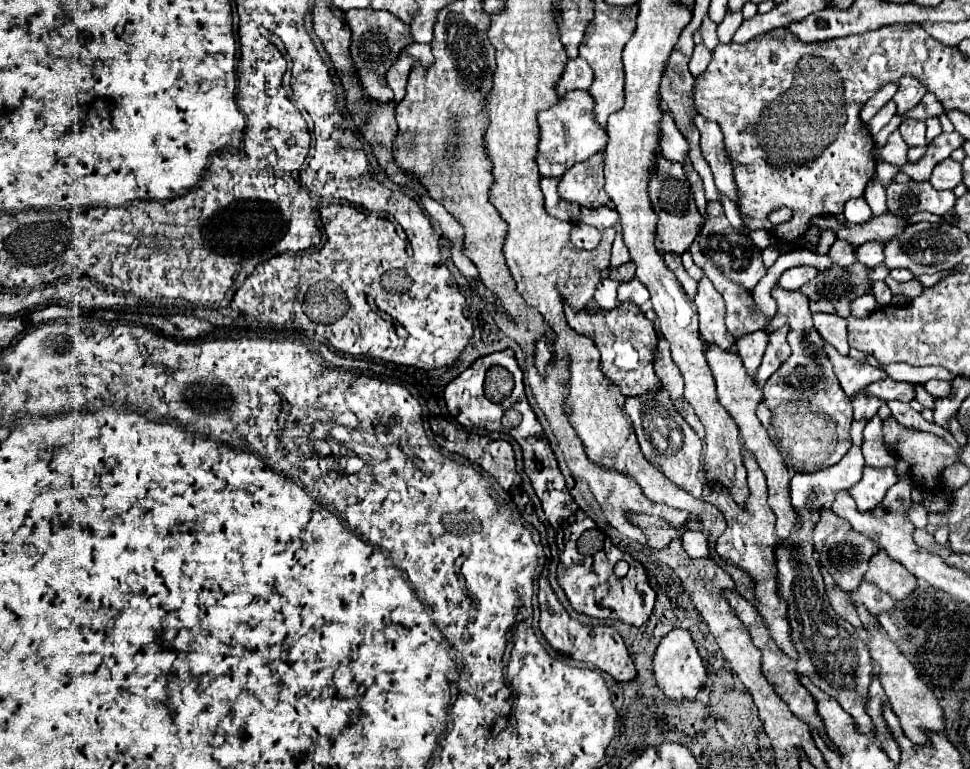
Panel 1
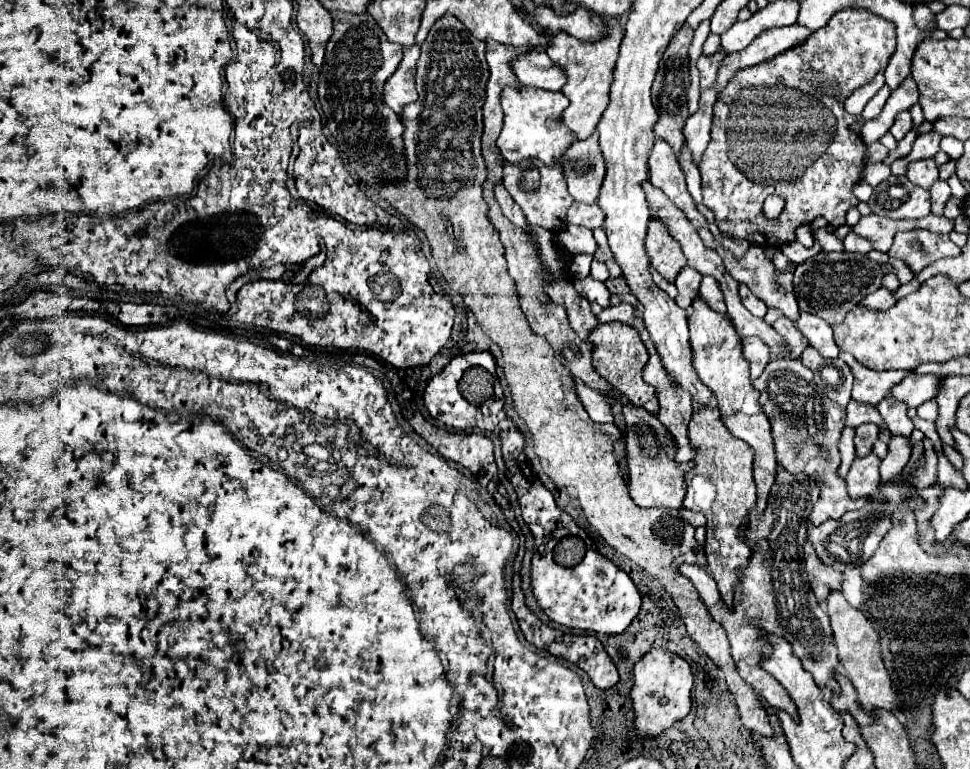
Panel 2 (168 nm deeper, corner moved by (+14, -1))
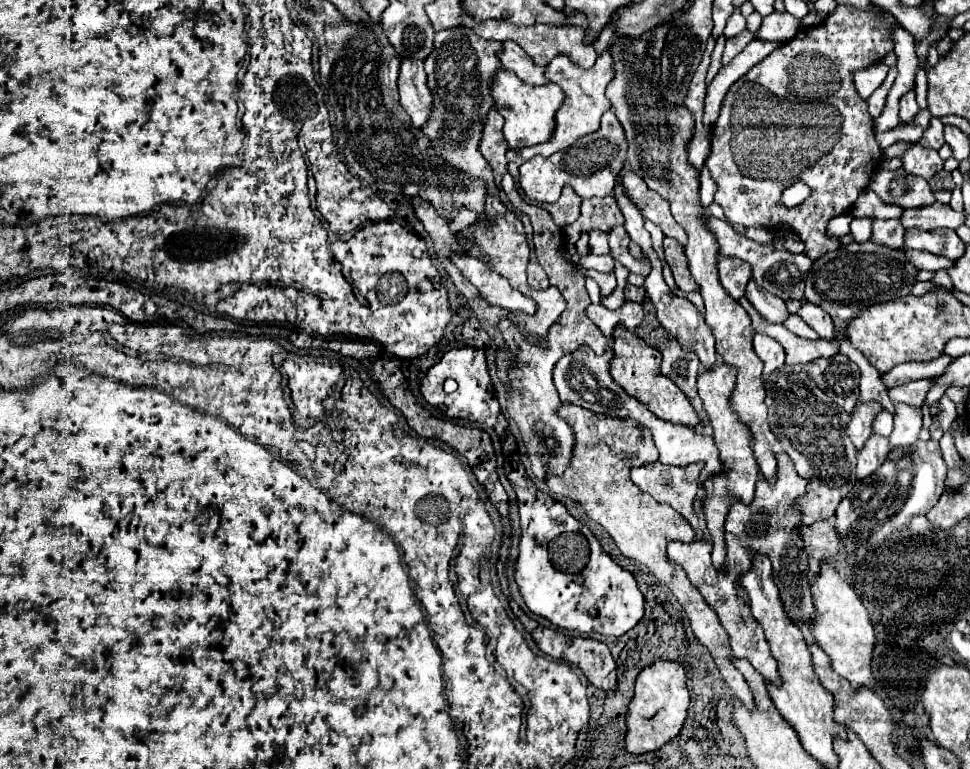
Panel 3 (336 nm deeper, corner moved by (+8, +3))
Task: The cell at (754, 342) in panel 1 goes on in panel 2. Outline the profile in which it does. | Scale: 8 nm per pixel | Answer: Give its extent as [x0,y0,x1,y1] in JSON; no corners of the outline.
[742,337,772,381]

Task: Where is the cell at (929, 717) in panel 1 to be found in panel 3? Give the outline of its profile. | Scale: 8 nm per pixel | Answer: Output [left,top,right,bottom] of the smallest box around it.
[810,563,878,691]

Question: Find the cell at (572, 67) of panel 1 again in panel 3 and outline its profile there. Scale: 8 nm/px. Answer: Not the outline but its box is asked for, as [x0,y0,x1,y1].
[500,41,550,85]

